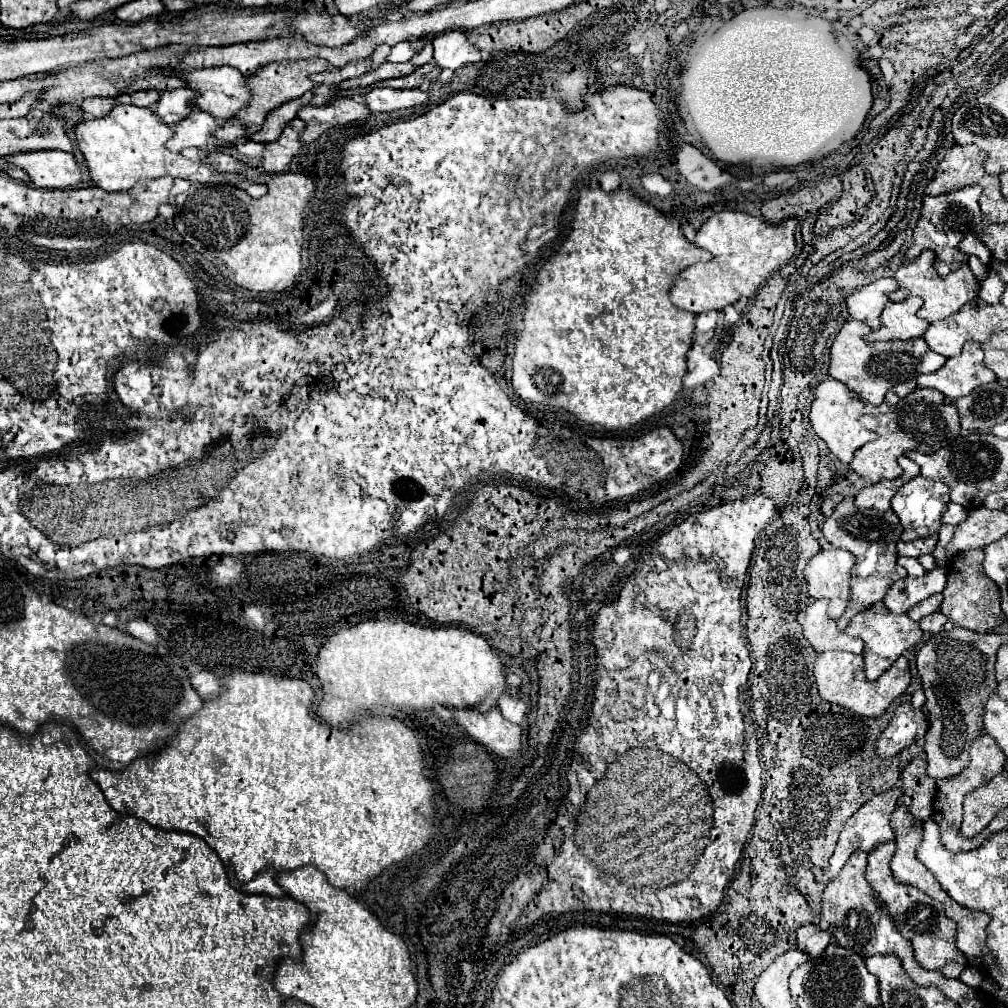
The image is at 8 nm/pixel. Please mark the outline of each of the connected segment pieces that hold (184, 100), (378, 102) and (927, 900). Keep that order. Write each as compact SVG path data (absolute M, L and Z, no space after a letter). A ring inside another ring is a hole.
M177 88L177 90L165 90L157 104L153 104L153 112L161 116L165 124L177 124L179 120L187 118L191 112L195 112L195 98L197 92L191 88Z
M373 88L365 94L365 104L373 112L393 112L401 108L413 108L427 104L429 94L423 90L391 90L391 88Z
M885 842L869 852L867 882L873 886L873 890L887 906L889 916L893 918L901 936L905 936L913 944L915 960L923 964L925 970L937 970L947 978L959 978L959 974L965 970L965 958L961 958L961 952L955 946L955 922L945 916L943 904L939 904L937 900L933 900L931 896L913 886L903 886L893 880L889 868L893 854L895 854L895 842Z

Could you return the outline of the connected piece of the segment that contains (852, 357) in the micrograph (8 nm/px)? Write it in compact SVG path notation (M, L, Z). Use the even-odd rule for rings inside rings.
M847 320L839 330L833 346L831 346L831 366L829 374L857 392L863 400L879 406L885 398L885 392L895 384L917 378L919 374L931 374L939 370L947 358L933 352L923 338L915 340L895 340L895 342L865 342L861 340L861 322Z

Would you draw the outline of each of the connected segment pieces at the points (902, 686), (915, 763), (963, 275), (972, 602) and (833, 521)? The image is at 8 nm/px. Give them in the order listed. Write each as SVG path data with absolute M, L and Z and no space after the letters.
M827 650L821 652L815 660L815 682L819 688L819 696L827 702L839 704L843 708L849 708L861 716L881 716L887 706L907 690L911 682L909 674L909 660L901 656L887 672L883 672L875 682L869 682L865 678L865 660L861 654L849 654L843 650Z
M913 758L901 772L903 780L903 798L905 808L917 818L927 820L931 818L933 796L935 796L935 780L931 780L925 772L925 762L921 758Z
M925 250L917 260L901 266L897 270L897 274L895 274L895 280L899 282L899 290L889 296L891 302L903 302L907 296L923 298L923 306L919 310L919 318L927 320L929 324L945 320L947 316L959 312L959 308L963 308L967 302L975 300L977 292L979 292L979 280L973 276L969 264L963 264L957 272L951 272L949 276L943 278L943 276L939 276L935 272L933 262L935 262L935 252Z
M971 550L965 554L955 556L947 564L947 588L943 590L943 604L941 612L955 624L973 632L991 632L993 628L1001 626L1005 616L999 606L999 588L993 580L989 580L983 572L983 550Z
M845 498L835 512L825 520L823 524L823 536L835 546L851 552L855 556L855 566L853 566L853 576L851 576L851 600L843 616L837 620L839 630L845 630L851 618L871 604L883 600L885 592L891 588L893 582L901 580L907 576L905 568L897 564L897 542L901 540L901 524L899 518L889 512L879 512L879 510L859 510L853 504L853 498Z

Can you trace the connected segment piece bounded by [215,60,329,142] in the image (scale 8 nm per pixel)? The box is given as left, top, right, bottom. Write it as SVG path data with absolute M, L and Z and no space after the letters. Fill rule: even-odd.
M307 60L307 62L275 62L275 64L267 64L261 70L257 70L249 80L249 88L253 90L253 98L247 104L247 108L243 108L235 118L227 120L217 132L215 136L223 142L235 142L239 138L249 138L251 134L259 132L267 114L275 108L279 108L281 104L295 100L299 96L303 96L307 90L313 90L315 84L309 80L311 74L315 72L325 72L329 68L329 64L325 60Z

